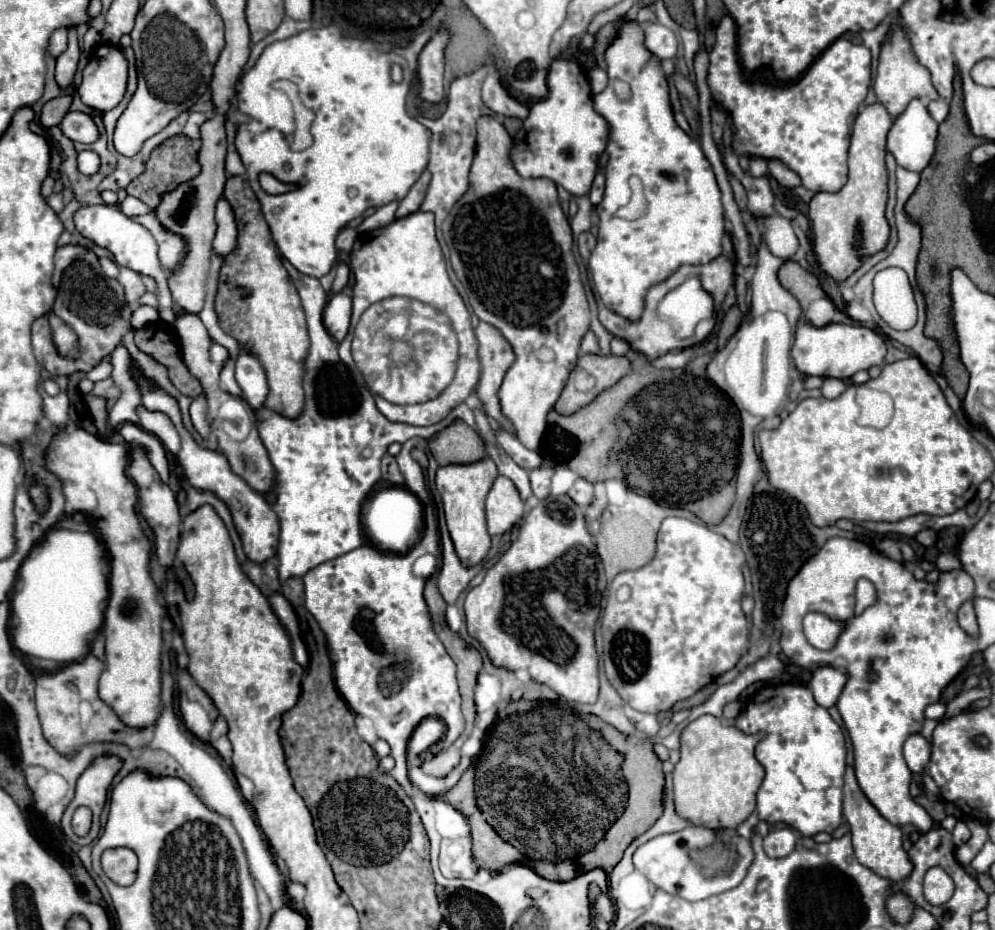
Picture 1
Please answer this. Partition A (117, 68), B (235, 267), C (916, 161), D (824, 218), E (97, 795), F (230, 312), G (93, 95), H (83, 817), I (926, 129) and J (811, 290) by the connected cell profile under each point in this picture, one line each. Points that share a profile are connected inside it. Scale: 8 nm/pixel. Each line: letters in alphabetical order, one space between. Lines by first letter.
A G
B F
C I
D
E
H
J

